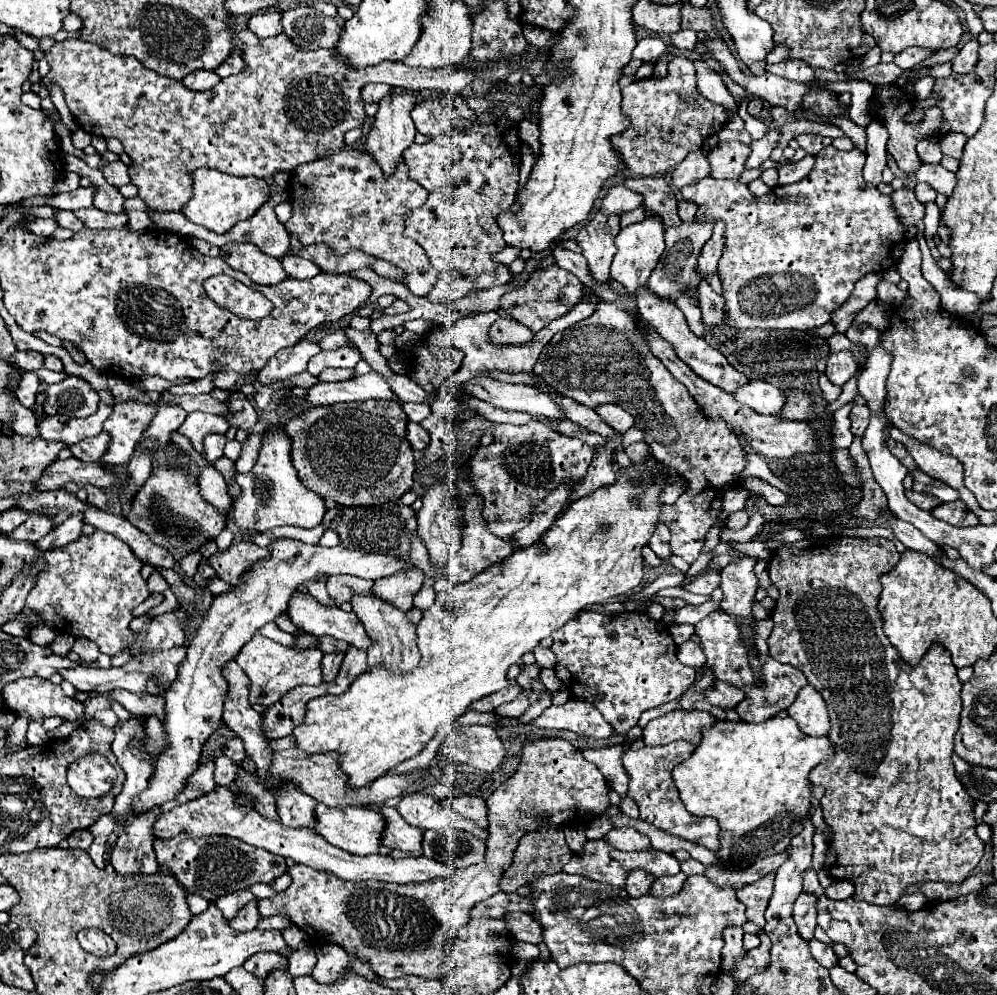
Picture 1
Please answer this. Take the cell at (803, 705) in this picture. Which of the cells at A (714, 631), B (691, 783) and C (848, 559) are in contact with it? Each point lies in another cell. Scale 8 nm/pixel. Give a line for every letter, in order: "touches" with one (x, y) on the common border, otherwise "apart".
A: touches (796, 695)
B: touches (802, 730)
C: touches (825, 705)

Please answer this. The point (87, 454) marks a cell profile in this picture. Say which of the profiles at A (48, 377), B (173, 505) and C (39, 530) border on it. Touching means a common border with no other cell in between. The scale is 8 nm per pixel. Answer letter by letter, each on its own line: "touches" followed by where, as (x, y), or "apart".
A: apart
B: apart
C: apart

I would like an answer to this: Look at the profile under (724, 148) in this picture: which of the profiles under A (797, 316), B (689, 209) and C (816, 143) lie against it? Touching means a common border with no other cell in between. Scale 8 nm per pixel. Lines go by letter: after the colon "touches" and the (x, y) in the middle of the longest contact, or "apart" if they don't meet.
A: touches (722, 179)
B: apart
C: apart

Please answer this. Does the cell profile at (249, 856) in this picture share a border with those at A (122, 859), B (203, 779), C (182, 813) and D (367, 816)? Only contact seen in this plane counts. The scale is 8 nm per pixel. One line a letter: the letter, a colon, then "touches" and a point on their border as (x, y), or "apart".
A: touches (155, 853)
B: apart
C: touches (224, 835)
D: apart

